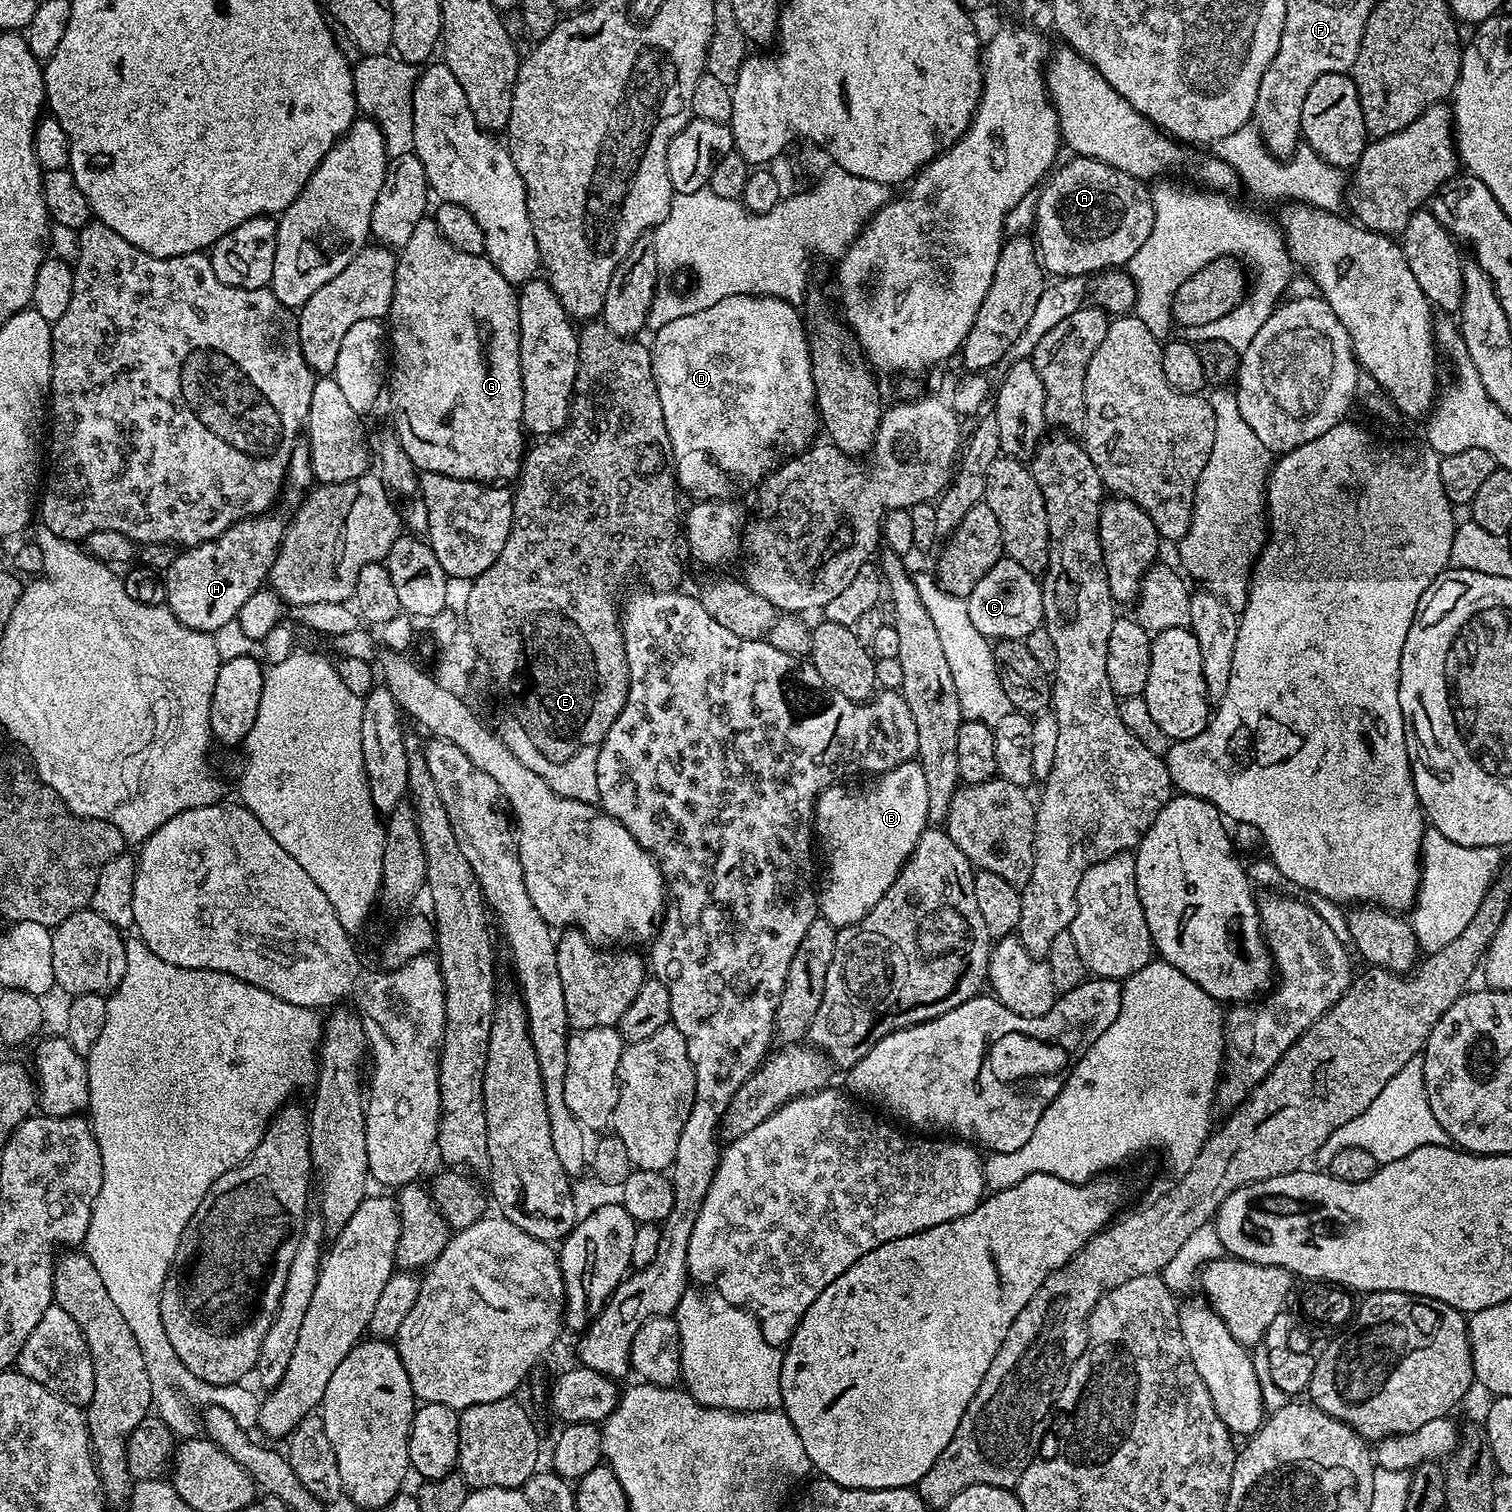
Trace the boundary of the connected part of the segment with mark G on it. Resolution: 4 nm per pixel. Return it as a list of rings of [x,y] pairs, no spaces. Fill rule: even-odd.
[[[425,218],[425,219],[423,219],[423,220],[420,220],[420,221],[419,221],[419,222],[418,222],[418,226],[414,226],[414,234],[410,234],[410,242],[406,242],[406,246],[405,246],[405,247],[404,247],[404,248],[402,248],[402,249],[399,249],[399,252],[398,252],[398,255],[397,255],[397,258],[396,258],[396,281],[395,281],[395,282],[394,282],[394,294],[393,294],[393,295],[392,295],[392,305],[391,305],[391,306],[390,306],[390,310],[389,310],[389,311],[388,311],[388,314],[387,314],[387,317],[386,317],[386,327],[387,327],[387,330],[388,330],[388,332],[389,332],[389,333],[390,333],[390,375],[389,375],[389,376],[388,376],[388,377],[387,377],[387,380],[386,380],[386,388],[387,388],[387,391],[388,391],[388,392],[390,392],[390,391],[392,391],[392,420],[393,420],[393,422],[394,422],[394,423],[396,423],[396,425],[394,425],[394,431],[395,431],[395,433],[396,433],[396,436],[397,436],[397,437],[398,437],[398,438],[399,438],[399,440],[400,440],[400,445],[401,445],[401,446],[402,446],[402,450],[406,450],[406,454],[410,454],[410,462],[414,462],[414,466],[415,466],[415,467],[416,467],[416,469],[417,469],[417,470],[419,470],[419,471],[420,471],[420,472],[433,472],[433,473],[434,473],[434,474],[446,474],[446,475],[447,475],[447,476],[449,476],[449,477],[450,477],[450,478],[462,478],[462,479],[463,479],[463,480],[477,480],[477,482],[478,482],[478,483],[479,483],[479,484],[491,484],[491,485],[493,485],[493,486],[496,486],[496,485],[499,485],[499,484],[500,484],[500,483],[501,483],[501,482],[508,482],[508,481],[504,481],[504,480],[512,480],[512,481],[515,481],[515,480],[516,480],[516,479],[517,479],[517,477],[519,477],[519,475],[520,475],[520,471],[521,471],[521,469],[522,469],[522,465],[523,465],[523,463],[524,463],[524,457],[525,457],[525,455],[526,455],[526,443],[525,443],[525,444],[524,444],[524,436],[525,436],[525,437],[526,437],[526,429],[525,429],[525,426],[524,426],[524,407],[523,407],[523,406],[522,406],[522,374],[521,374],[521,373],[520,373],[520,311],[519,311],[519,310],[518,310],[518,302],[519,302],[519,301],[520,301],[520,297],[519,297],[519,295],[518,295],[518,292],[517,292],[517,289],[516,289],[516,288],[515,288],[515,287],[514,287],[514,286],[513,286],[513,285],[512,285],[512,283],[511,283],[511,282],[510,282],[510,281],[508,281],[508,280],[507,280],[507,279],[506,279],[506,278],[502,278],[502,274],[498,274],[498,270],[497,270],[497,269],[496,269],[496,268],[495,268],[495,267],[494,267],[494,266],[493,266],[493,265],[492,265],[492,263],[491,263],[491,262],[490,262],[490,261],[488,261],[488,257],[487,257],[487,256],[485,256],[485,255],[483,255],[483,256],[475,256],[475,255],[474,255],[474,254],[466,254],[466,250],[458,250],[458,246],[450,246],[450,242],[446,242],[446,238],[445,238],[445,237],[444,237],[444,235],[443,235],[443,234],[442,234],[442,233],[440,233],[440,231],[439,231],[439,230],[438,230],[438,226],[437,226],[437,225],[436,225],[436,222],[435,222],[435,219],[432,219],[432,218]]]

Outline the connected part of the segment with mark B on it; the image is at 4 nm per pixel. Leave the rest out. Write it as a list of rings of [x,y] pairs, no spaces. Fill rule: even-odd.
[[[915,760],[894,766],[879,778],[868,778],[865,784],[837,782],[825,788],[816,799],[816,819],[814,836],[818,848],[828,859],[828,873],[824,885],[818,888],[818,912],[835,928],[845,928],[847,924],[858,922],[890,890],[900,867],[908,861],[918,838],[929,827],[928,803],[926,802],[926,774]]]

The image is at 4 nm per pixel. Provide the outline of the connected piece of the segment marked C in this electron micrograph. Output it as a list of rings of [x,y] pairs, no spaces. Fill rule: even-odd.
[[[1001,558],[978,578],[978,582],[966,593],[970,622],[978,629],[978,634],[997,640],[1022,640],[1041,628],[1044,623],[1042,610],[1042,590],[1037,573],[1022,570],[1018,562]]]

